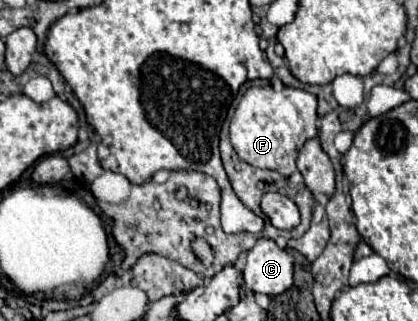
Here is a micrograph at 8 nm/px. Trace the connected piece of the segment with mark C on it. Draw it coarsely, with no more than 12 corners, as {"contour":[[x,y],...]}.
{"contour":[[275,240],[249,250],[243,280],[253,292],[283,294],[293,256]]}

